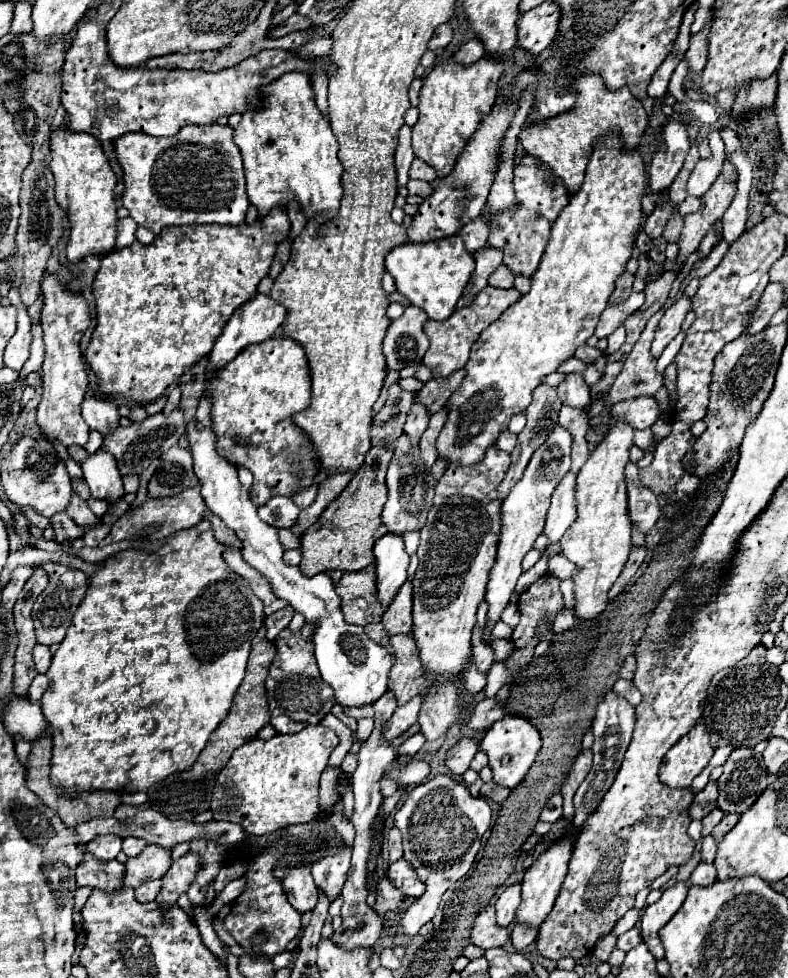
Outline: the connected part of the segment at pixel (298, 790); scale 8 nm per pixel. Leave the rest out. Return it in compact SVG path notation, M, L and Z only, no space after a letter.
M308 725L296 735L274 735L268 741L252 739L238 747L226 767L218 773L218 785L212 791L214 821L236 821L248 835L268 835L286 825L308 823L318 815L318 783L332 749L338 745L338 737L324 725Z

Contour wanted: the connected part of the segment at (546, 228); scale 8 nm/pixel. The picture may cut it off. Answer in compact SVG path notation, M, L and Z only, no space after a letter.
M524 155L520 163L516 163L512 185L516 193L514 203L498 213L494 221L490 221L492 229L488 243L504 251L504 265L514 275L532 277L540 265L554 221L558 219L560 211L570 203L570 193L568 189L564 189L564 183L552 173L552 169L544 165L544 161L528 155Z

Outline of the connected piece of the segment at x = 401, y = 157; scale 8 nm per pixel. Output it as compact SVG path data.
M404 125L400 129L400 143L396 149L396 173L398 173L398 185L404 187L408 183L408 169L414 161L414 151L412 151L412 129Z

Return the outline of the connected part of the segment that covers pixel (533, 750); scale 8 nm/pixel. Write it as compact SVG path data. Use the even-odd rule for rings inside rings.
M504 715L500 721L496 721L488 729L484 739L480 741L480 749L490 757L490 769L494 773L494 781L508 789L514 789L524 779L524 775L528 773L528 769L532 767L532 763L538 755L540 733L530 721L526 721L522 717Z

